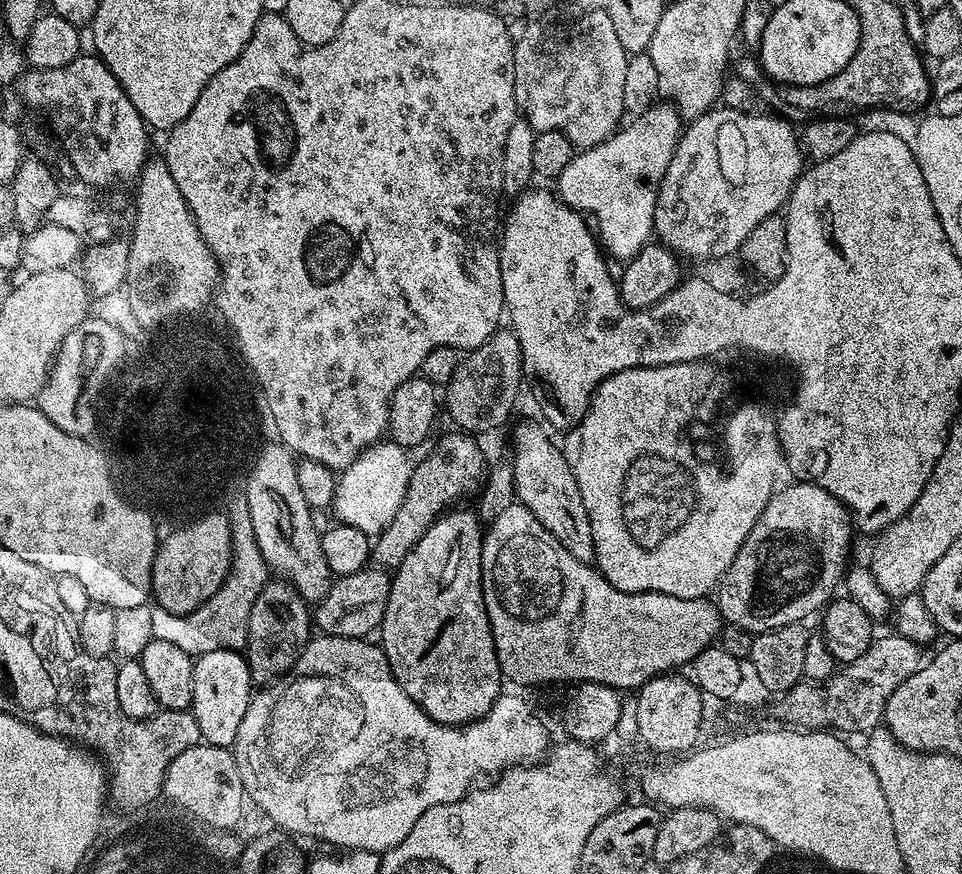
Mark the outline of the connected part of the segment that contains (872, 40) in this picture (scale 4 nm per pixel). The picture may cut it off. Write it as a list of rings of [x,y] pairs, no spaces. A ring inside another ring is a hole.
[[[876,32],[873,36],[860,36],[860,45],[854,54],[854,58],[850,58],[850,62],[846,62],[846,66],[838,74],[834,74],[834,79],[840,80],[864,80],[864,92],[868,92],[870,100],[866,102],[867,108],[872,108],[872,102],[886,102],[886,108],[901,110],[917,110],[924,103],[930,100],[930,76],[924,73],[925,61],[922,59],[921,53],[912,45],[912,36],[908,32],[898,34],[897,32]]]

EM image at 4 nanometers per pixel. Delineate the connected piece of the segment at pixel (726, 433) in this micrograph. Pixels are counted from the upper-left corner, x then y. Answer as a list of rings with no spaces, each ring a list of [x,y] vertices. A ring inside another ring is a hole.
[[[725,350],[708,356],[702,364],[684,364],[684,367],[666,368],[660,371],[660,368],[640,368],[640,371],[635,371],[632,368],[627,368],[625,372],[615,372],[613,376],[608,376],[596,389],[592,403],[586,415],[584,415],[584,423],[579,425],[578,433],[580,432],[580,453],[577,454],[576,460],[574,456],[574,471],[576,474],[576,481],[580,483],[582,490],[582,498],[586,502],[586,510],[590,514],[590,526],[594,534],[594,542],[596,543],[596,558],[594,561],[595,567],[599,570],[605,578],[608,579],[609,584],[613,584],[618,590],[623,592],[661,592],[662,594],[670,594],[674,598],[690,598],[691,600],[699,600],[709,595],[708,591],[715,589],[720,583],[720,577],[723,576],[725,570],[732,565],[734,558],[738,554],[738,550],[744,545],[744,539],[750,534],[750,530],[754,526],[754,522],[758,522],[758,518],[762,514],[762,510],[768,504],[769,493],[765,492],[752,492],[752,483],[755,480],[772,480],[779,474],[780,468],[785,467],[784,452],[780,449],[780,433],[778,431],[778,403],[775,400],[777,377],[779,375],[777,365],[772,362],[765,362],[761,357],[755,354],[741,354],[736,350]],[[724,364],[744,364],[744,380],[724,380]],[[712,387],[716,387],[713,392],[710,402],[706,410],[696,412],[700,408],[700,403],[708,396],[708,391]]]

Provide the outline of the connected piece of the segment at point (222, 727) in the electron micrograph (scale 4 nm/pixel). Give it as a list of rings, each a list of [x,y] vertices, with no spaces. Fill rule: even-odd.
[[[216,649],[197,655],[194,660],[194,698],[190,711],[198,722],[200,739],[205,744],[231,749],[238,738],[238,726],[246,715],[254,691],[252,672],[243,651]]]

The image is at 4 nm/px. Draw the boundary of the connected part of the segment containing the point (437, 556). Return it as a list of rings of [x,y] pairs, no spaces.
[[[460,506],[438,517],[395,569],[386,614],[378,629],[378,643],[384,649],[398,686],[402,686],[416,705],[439,724],[459,726],[481,720],[502,695],[500,663],[484,605],[483,545],[482,523],[475,511],[467,512]]]

